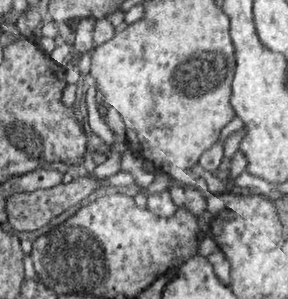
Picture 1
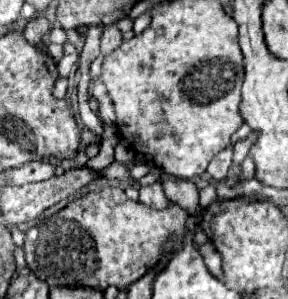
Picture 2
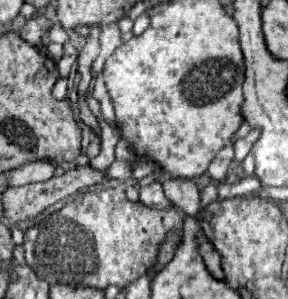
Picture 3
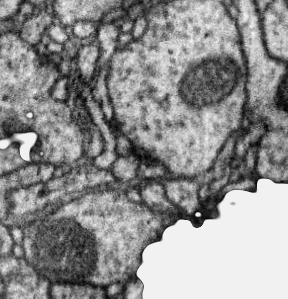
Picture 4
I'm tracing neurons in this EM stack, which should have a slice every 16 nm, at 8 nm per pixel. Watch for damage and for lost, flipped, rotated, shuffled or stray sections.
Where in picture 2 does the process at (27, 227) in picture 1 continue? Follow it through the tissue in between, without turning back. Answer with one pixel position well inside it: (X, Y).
(22, 204)

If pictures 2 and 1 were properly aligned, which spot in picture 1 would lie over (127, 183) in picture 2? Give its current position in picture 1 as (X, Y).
(135, 190)

